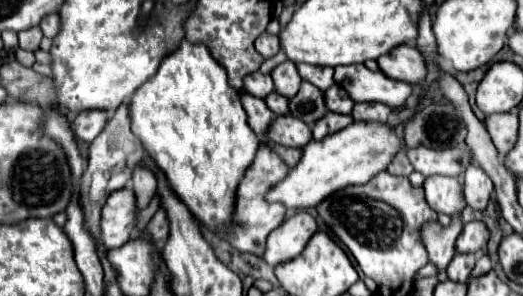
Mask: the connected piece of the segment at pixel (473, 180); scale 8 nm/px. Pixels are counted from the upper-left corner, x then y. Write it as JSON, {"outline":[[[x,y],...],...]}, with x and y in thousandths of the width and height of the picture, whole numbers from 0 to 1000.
{"outline":[[[899,557],[887,591],[887,666],[895,699],[910,713],[925,713],[941,645],[945,645],[945,625],[937,598],[914,557]]]}

